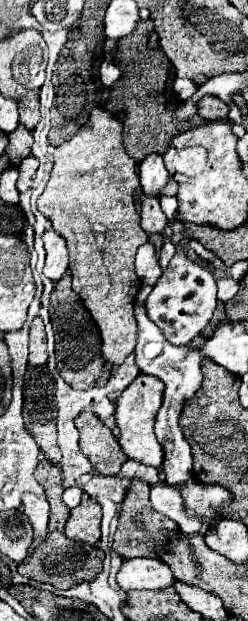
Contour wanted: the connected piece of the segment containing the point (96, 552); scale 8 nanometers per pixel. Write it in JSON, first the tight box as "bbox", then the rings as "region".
{"bbox":[18,532,104,590],"region":[[[50,532],[48,536],[34,540],[30,556],[26,556],[22,564],[18,564],[18,572],[32,580],[52,584],[58,590],[68,590],[78,586],[80,582],[94,580],[94,576],[102,570],[102,560],[104,560],[104,552],[100,546],[90,546],[70,540],[62,532]]]}

